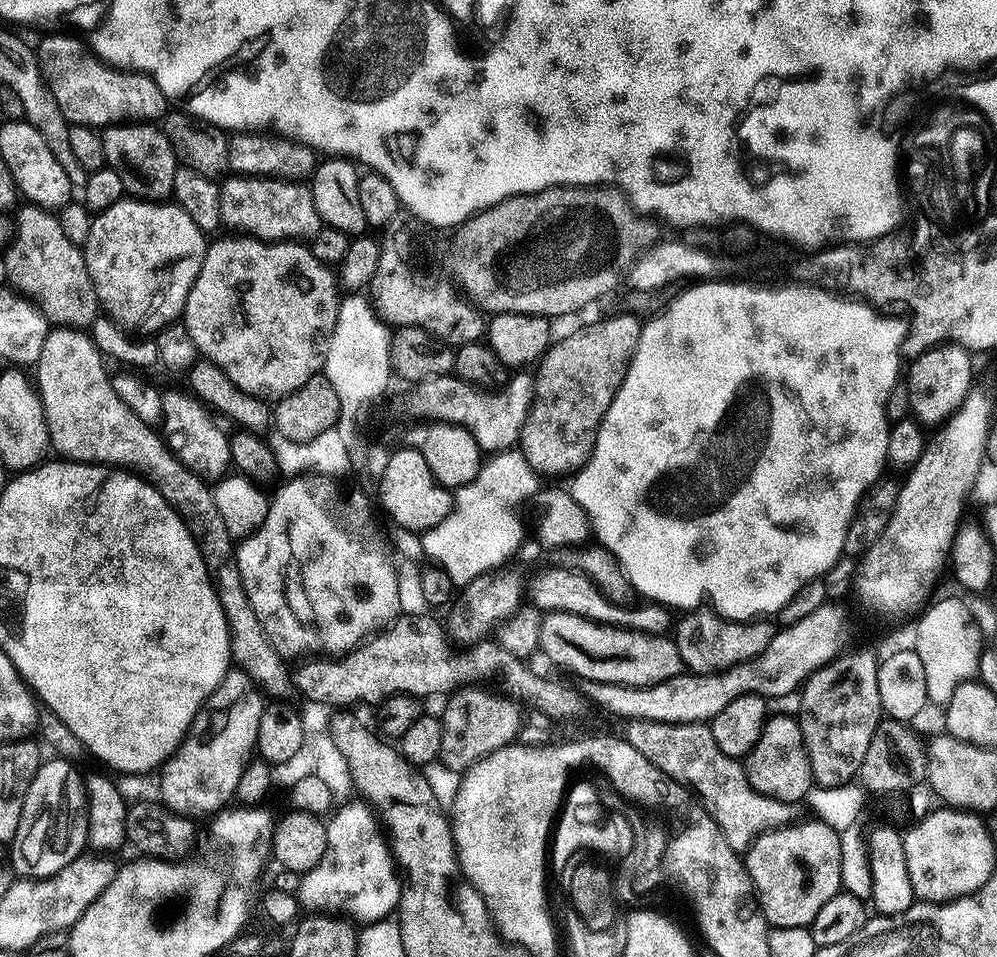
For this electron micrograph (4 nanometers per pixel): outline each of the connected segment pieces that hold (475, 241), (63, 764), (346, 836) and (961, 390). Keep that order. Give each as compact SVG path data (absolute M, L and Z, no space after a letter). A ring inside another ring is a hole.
M561 186L558 188L544 188L540 192L528 192L524 196L507 196L502 202L498 202L492 208L483 208L481 212L475 212L473 216L469 216L463 224L459 225L451 233L452 236L452 272L455 283L458 285L459 291L481 313L495 314L530 314L531 316L546 316L555 318L555 316L568 316L571 312L580 312L587 304L592 304L595 300L603 298L607 292L612 292L616 288L616 283L621 283L622 277L632 266L632 261L636 259L640 253L651 248L657 243L656 227L658 227L655 219L649 218L637 212L627 196L620 191L619 188L611 186Z
M51 758L41 763L30 790L26 790L26 802L22 806L22 822L18 822L18 834L14 834L10 845L13 873L20 878L41 880L53 876L70 862L74 862L89 847L88 843L88 793L84 790L85 777L80 776L79 767L70 766L69 761Z
M341 803L326 824L326 854L300 878L298 899L308 914L347 918L361 925L387 920L400 903L401 877L385 833L367 803Z
M947 343L931 348L929 352L923 352L909 363L912 364L909 368L907 365L908 407L911 415L921 425L939 426L951 419L960 409L964 399L974 388L971 358L973 359L969 349L961 348L959 344Z

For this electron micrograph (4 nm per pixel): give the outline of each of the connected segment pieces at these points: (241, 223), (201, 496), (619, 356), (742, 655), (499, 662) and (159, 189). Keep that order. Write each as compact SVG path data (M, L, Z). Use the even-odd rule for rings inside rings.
M235 174L220 184L220 223L233 233L269 242L304 242L322 227L307 183Z
M56 326L49 331L46 342L42 342L42 354L38 354L34 365L36 371L34 384L44 404L51 451L57 457L77 460L79 464L106 464L137 473L148 483L153 484L162 494L162 498L166 498L166 502L172 504L175 512L184 519L184 525L188 527L190 534L196 537L196 545L200 547L212 585L216 587L218 602L222 602L232 643L233 665L243 670L265 697L275 697L272 695L276 692L276 676L283 674L285 661L265 634L262 622L258 622L258 614L254 614L250 598L246 598L246 590L242 586L242 574L238 570L236 561L237 545L226 530L226 525L222 523L221 516L218 515L218 506L214 506L209 481L182 466L179 458L164 443L163 435L153 425L142 422L142 418L132 413L130 406L126 406L126 402L122 402L122 398L114 394L112 376L104 369L104 364L106 365L105 357L100 355L96 343L87 331Z
M636 314L624 315L628 316L608 316L605 320L596 320L561 340L559 337L535 365L532 405L520 431L518 451L541 477L575 474L592 456L602 418L606 410L610 410L610 402L614 402L616 391L626 378L634 350L638 346L641 317Z
M704 606L685 611L681 616L684 617L681 620L679 617L674 624L674 639L680 651L680 657L684 659L685 669L692 674L722 672L738 662L746 662L762 654L762 650L770 646L778 631L777 625L771 624L771 619L757 618L743 622L725 620L717 612Z
M401 615L383 630L365 640L359 648L353 648L339 658L312 658L304 662L309 664L302 665L296 672L296 684L300 687L301 697L304 700L324 702L333 706L355 706L361 702L375 706L398 692L425 698L424 696L432 696L435 692L451 694L458 688L476 686L481 682L488 682L484 680L493 680L497 684L495 687L509 700L514 700L521 706L529 704L534 711L541 712L548 720L557 720L560 724L580 724L583 720L591 718L594 708L587 695L579 696L574 689L563 688L558 681L539 676L534 669L524 665L527 663L521 657L510 654L510 650L502 650L502 646L492 638L485 638L479 643L465 647L465 652L455 652L456 648L446 635L445 625L441 621L439 624L438 621L431 620L429 616Z
M152 122L113 124L103 129L100 137L106 150L105 165L122 178L122 186L129 197L153 202L164 202L171 197L178 161L163 127Z

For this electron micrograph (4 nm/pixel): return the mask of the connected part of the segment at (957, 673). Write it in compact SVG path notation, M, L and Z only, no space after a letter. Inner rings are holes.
M948 596L940 604L940 624L920 624L916 628L914 650L926 666L926 694L933 705L946 706L950 694L962 682L977 679L980 670L980 628L972 612L956 596Z

